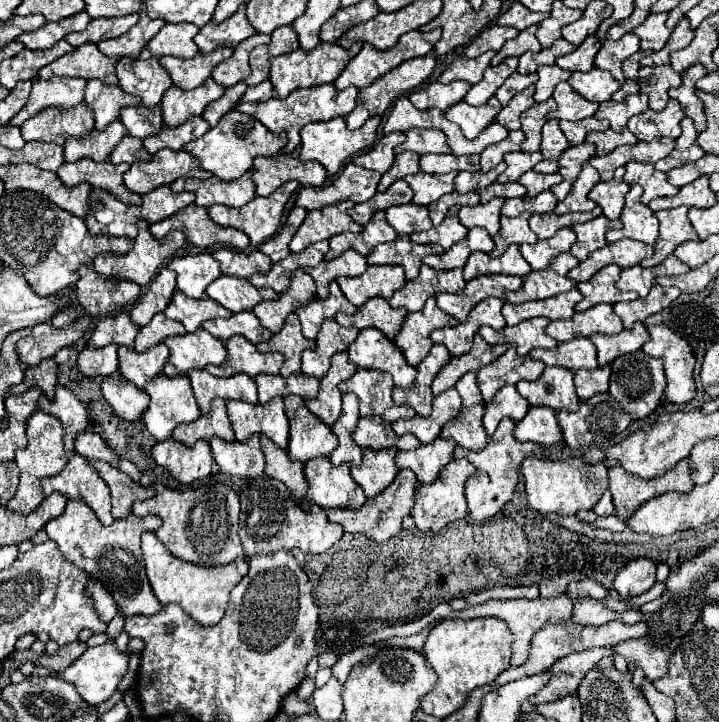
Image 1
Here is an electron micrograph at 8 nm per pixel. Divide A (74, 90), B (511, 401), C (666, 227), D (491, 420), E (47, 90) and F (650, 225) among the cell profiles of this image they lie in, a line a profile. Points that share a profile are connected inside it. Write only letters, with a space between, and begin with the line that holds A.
A E
B D
C
F

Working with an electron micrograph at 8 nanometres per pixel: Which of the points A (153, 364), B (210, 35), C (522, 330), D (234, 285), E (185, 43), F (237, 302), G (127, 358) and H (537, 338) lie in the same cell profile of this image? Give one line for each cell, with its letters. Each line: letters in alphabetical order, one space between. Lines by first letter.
A G
B
C H
D F
E

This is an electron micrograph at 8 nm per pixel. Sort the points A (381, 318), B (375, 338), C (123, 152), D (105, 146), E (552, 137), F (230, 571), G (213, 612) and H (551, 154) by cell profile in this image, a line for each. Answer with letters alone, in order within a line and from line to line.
A
B
C
D
E H
F G

